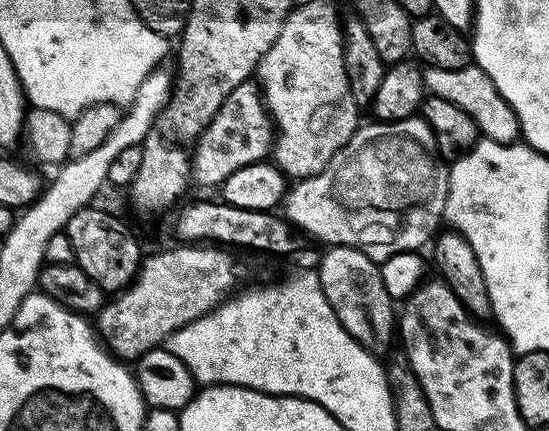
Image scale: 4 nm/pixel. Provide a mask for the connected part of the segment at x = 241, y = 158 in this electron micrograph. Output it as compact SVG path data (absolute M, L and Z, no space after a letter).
M247 81L236 85L232 93L220 105L216 117L204 129L204 133L194 144L192 152L192 179L195 184L217 188L222 185L236 169L244 169L253 163L263 162L271 154L274 146L276 128L269 111L261 86L257 82Z

